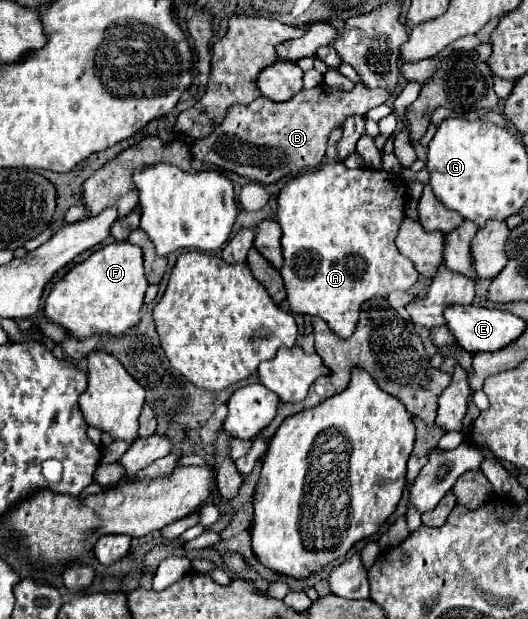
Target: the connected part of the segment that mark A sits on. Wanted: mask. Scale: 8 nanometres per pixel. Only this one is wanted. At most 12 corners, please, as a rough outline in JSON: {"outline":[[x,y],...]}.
{"outline":[[336,161],[278,195],[290,309],[342,339],[408,291],[408,185]]}

